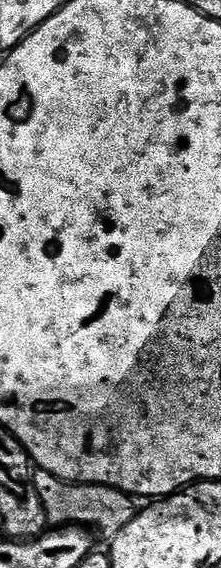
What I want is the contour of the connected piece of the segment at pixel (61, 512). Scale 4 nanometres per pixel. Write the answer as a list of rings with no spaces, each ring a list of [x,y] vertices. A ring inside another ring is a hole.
[[[37,471],[33,475],[32,484],[42,502],[44,513],[56,526],[83,526],[85,529],[95,530],[97,533],[100,531],[115,534],[124,529],[136,517],[138,511],[137,501],[128,493],[106,486],[69,484],[67,480],[60,480],[54,474],[42,471]]]

